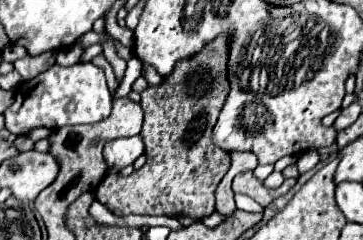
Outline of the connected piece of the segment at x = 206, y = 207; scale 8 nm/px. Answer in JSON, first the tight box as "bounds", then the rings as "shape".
{"bounds":[95,37,229,221],"shape":[[[217,37],[211,41],[199,55],[185,59],[177,63],[175,71],[163,79],[159,87],[147,87],[141,93],[141,107],[145,113],[143,119],[143,143],[145,143],[145,165],[129,176],[120,173],[109,173],[103,179],[103,183],[97,187],[95,195],[105,205],[109,205],[109,211],[115,215],[169,215],[169,217],[181,217],[187,215],[195,221],[201,221],[215,213],[215,189],[223,175],[229,169],[229,153],[221,151],[211,141],[211,129],[217,123],[217,115],[225,103],[229,91],[227,83],[227,39]]]}

